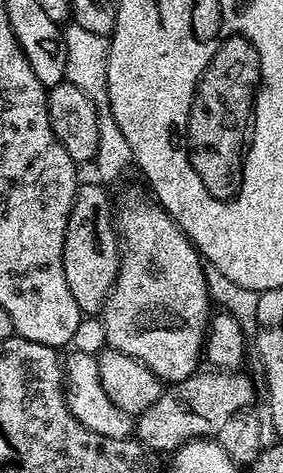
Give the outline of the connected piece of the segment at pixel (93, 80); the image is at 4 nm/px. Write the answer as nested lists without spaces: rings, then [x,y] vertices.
[[[73,22],[67,23],[64,28],[66,37],[66,79],[65,83],[76,86],[76,90],[84,90],[96,106],[96,118],[100,126],[100,146],[96,150],[92,161],[92,168],[98,171],[97,179],[103,185],[110,186],[113,180],[118,180],[134,164],[134,155],[124,142],[124,134],[120,134],[120,126],[116,126],[116,118],[112,118],[112,106],[108,98],[108,54],[110,41],[100,34],[91,34],[84,30],[84,26]]]

